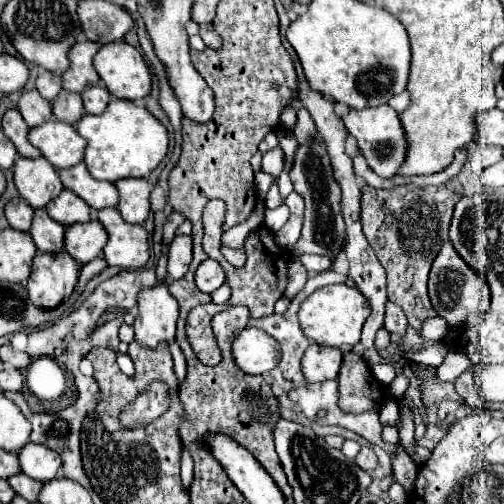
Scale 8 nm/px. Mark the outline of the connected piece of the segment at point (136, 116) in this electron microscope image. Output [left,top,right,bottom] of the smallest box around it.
[77,98,169,178]

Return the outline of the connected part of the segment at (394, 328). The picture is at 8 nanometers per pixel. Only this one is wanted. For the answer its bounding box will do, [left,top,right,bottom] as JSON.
[385,302,407,334]

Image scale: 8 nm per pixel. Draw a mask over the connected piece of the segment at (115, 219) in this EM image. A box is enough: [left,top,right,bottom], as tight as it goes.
[97,208,149,270]

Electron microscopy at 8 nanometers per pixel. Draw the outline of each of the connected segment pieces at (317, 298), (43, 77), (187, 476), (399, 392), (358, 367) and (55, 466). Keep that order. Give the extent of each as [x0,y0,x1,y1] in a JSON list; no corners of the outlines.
[[299,284,371,350],[37,72,63,100],[181,448,193,490],[390,374,408,399],[339,354,389,414],[19,442,63,482]]

